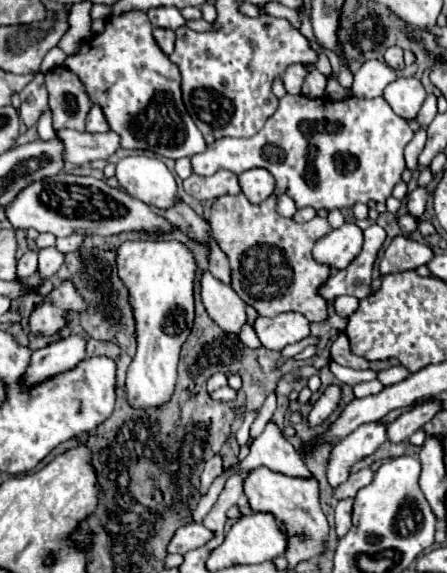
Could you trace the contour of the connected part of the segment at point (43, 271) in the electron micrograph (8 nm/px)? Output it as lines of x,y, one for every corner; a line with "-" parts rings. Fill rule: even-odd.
42,248
38,252
38,274
40,274
40,280
48,280
52,278
60,266
64,262
64,254
60,254
56,248

